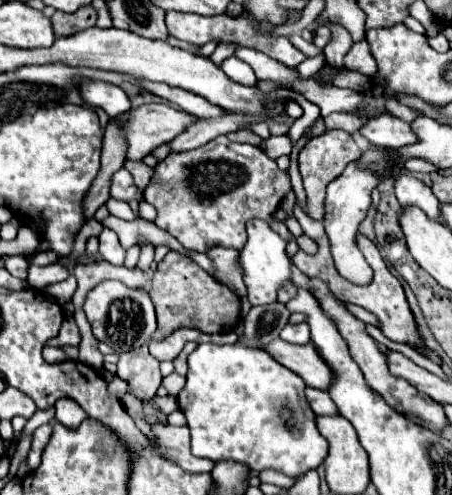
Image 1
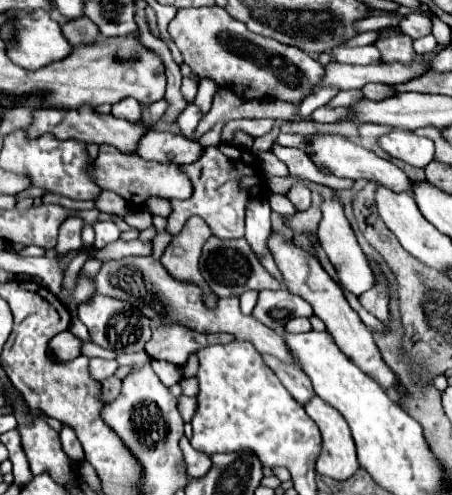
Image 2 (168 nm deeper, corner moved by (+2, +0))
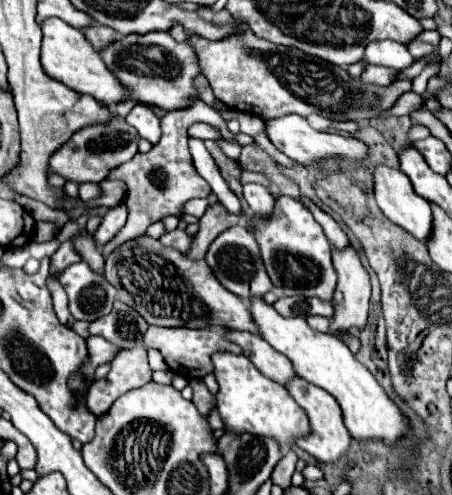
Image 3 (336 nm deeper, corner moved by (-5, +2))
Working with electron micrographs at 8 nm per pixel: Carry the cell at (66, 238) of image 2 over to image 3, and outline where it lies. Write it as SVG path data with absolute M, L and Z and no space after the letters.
M66 241L60 245L60 249L52 255L52 263L50 263L50 277L58 279L58 275L70 267L72 263L78 263L80 255L76 255L76 251L72 251L72 241Z

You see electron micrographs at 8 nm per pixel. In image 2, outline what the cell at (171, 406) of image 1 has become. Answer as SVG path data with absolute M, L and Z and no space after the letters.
M185 395L179 397L179 411L181 411L181 417L183 417L185 423L191 421L195 409L197 409L197 401L195 401L195 397L185 397Z

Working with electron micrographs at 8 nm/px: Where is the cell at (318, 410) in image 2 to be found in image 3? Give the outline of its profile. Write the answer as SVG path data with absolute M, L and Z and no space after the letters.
M302 377L290 379L284 387L286 387L288 393L294 397L294 401L306 411L308 421L310 421L310 435L296 439L296 445L302 447L304 451L308 451L308 453L310 453L312 457L316 457L318 461L336 461L336 459L340 459L340 457L348 451L350 435L348 435L348 429L344 427L344 421L342 421L340 407L338 407L338 403L336 403L336 399L332 399L330 393L320 391L316 385L308 383L308 381L302 379Z

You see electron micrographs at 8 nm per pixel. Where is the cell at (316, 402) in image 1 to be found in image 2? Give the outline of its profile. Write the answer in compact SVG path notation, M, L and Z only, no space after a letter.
M263 357L265 363L273 369L273 373L281 379L281 383L285 385L285 389L293 395L295 401L299 401L301 405L305 405L307 401L311 401L311 397L315 395L313 385L309 381L309 377L293 365L285 365L281 361L277 361L275 357Z

